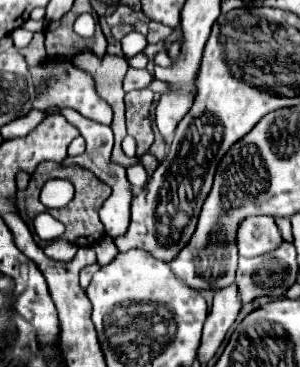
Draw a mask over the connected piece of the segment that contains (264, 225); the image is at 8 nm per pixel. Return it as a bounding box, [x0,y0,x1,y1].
[237,216,283,258]

